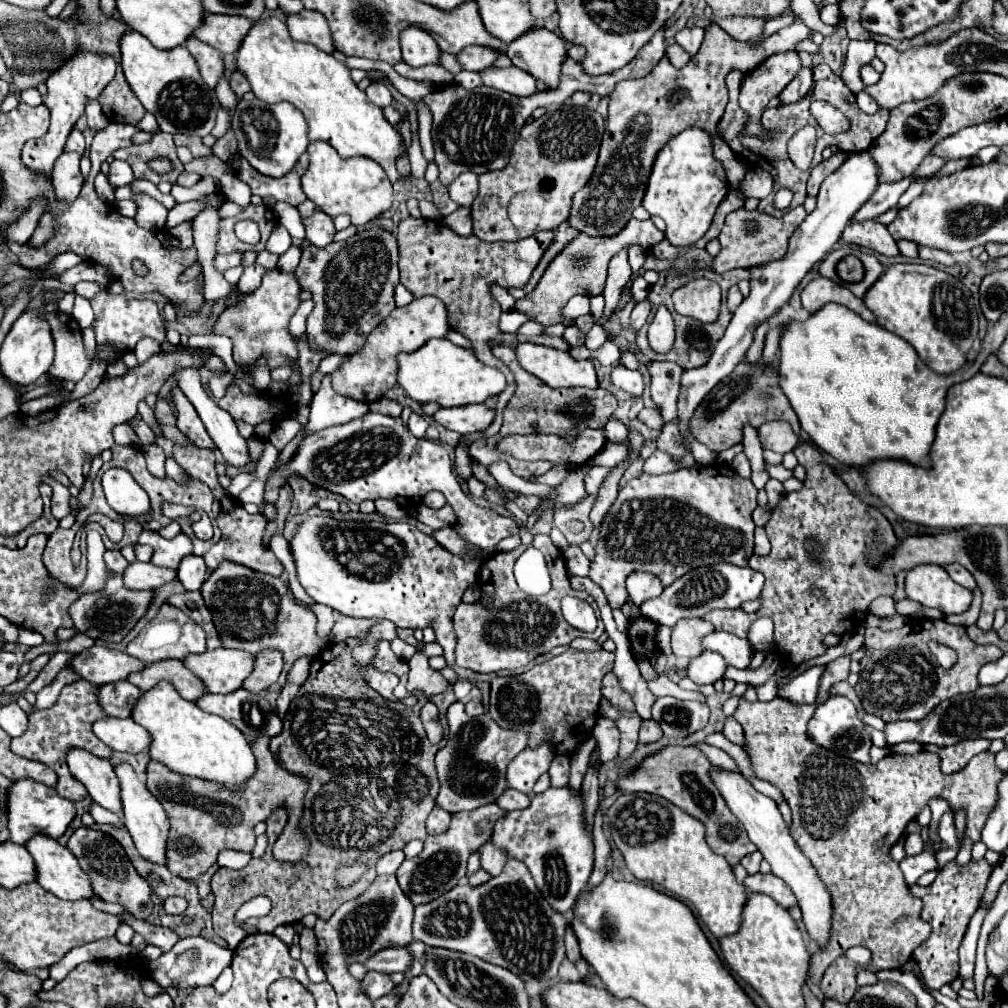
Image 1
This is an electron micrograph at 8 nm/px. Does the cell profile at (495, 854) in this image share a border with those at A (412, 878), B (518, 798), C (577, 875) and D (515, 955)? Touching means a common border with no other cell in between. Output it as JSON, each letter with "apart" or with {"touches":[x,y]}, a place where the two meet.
{"A":{"touches":[483,844]},"B":"apart","C":{"touches":[500,847]},"D":{"touches":[501,870]}}

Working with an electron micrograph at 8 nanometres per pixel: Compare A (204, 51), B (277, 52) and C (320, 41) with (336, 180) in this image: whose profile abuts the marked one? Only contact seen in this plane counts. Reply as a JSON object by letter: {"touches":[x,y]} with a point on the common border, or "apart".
{"A":"apart","B":{"touches":[355,156]},"C":"apart"}

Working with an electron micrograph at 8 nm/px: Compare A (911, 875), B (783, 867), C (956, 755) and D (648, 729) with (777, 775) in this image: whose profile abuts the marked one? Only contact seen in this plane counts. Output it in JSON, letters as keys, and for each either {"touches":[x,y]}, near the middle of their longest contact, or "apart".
{"A":{"touches":[903,875]},"B":{"touches":[820,880]},"C":{"touches":[955,772]},"D":"apart"}

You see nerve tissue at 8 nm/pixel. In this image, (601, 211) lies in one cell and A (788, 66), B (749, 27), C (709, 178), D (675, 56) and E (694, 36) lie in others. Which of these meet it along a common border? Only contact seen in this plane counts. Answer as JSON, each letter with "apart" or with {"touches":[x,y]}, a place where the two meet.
{"A":{"touches":[769,56]},"B":{"touches":[727,33]},"C":{"touches":[677,134]},"D":{"touches":[675,66]},"E":{"touches":[701,44]}}

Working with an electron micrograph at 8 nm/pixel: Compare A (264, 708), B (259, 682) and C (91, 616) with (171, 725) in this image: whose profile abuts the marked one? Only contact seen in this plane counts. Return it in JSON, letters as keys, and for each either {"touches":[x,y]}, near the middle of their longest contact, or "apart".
{"A":{"touches":[222,718]},"B":"apart","C":"apart"}

